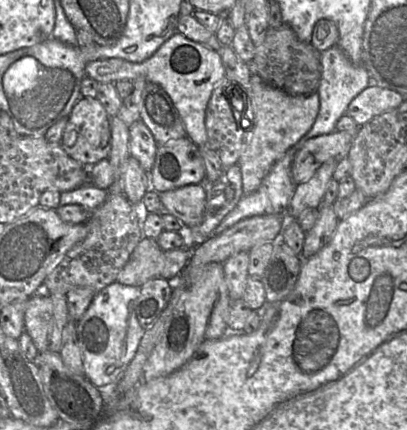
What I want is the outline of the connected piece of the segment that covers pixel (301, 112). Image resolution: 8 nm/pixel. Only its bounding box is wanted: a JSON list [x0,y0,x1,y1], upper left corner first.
[238,73,319,194]

